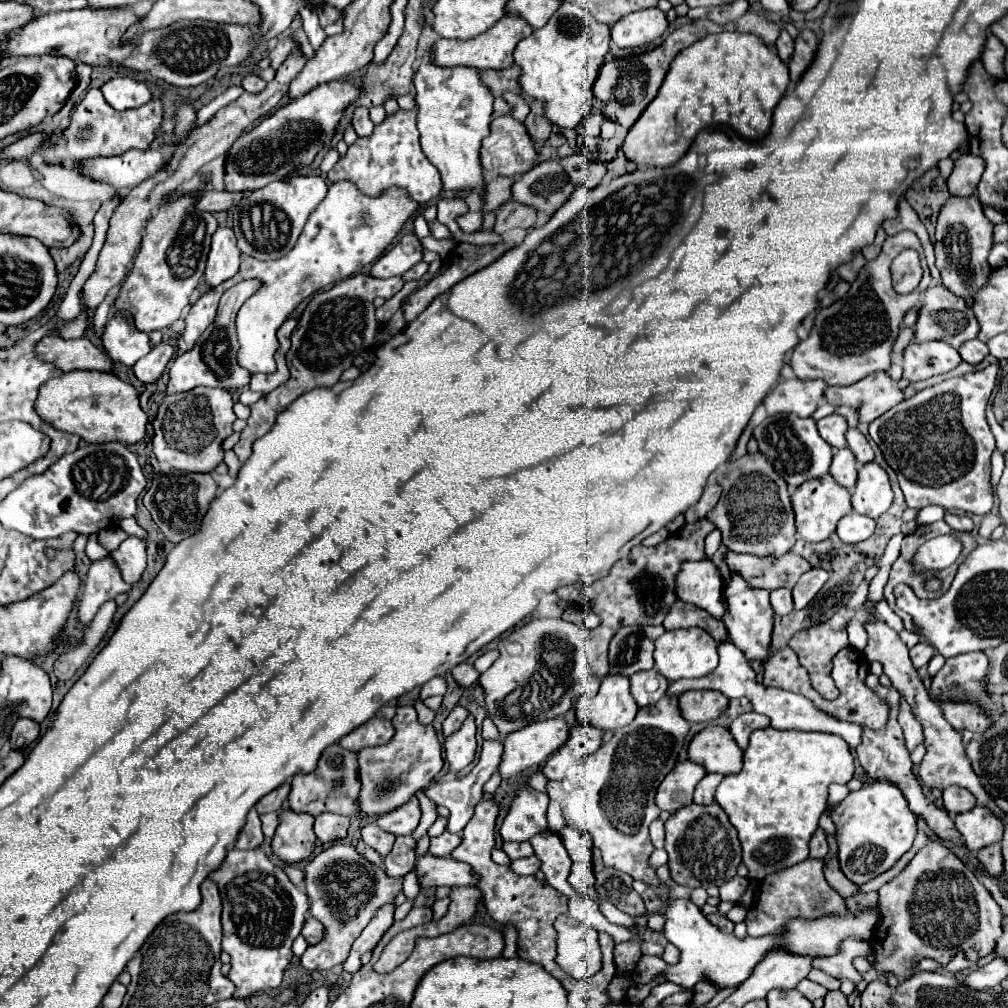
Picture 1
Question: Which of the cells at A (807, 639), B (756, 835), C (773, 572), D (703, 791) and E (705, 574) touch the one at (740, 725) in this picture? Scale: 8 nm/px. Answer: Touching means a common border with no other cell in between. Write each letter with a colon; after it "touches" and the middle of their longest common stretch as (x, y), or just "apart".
A: apart
B: touches (752, 732)
C: apart
D: apart
E: apart

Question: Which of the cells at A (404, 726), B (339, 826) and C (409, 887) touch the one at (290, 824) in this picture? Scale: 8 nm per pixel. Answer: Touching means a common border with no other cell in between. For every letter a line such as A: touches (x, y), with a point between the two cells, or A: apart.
A: apart
B: touches (313, 828)
C: apart

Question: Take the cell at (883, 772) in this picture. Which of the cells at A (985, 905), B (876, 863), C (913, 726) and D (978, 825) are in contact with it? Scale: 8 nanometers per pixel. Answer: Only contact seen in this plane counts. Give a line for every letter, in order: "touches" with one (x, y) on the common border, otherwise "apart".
A: touches (941, 841)
B: touches (900, 791)
C: touches (897, 713)
D: touches (958, 831)

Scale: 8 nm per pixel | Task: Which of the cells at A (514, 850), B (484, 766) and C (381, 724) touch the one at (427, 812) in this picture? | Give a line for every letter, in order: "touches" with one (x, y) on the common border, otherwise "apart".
A: apart
B: touches (429, 797)
C: apart

